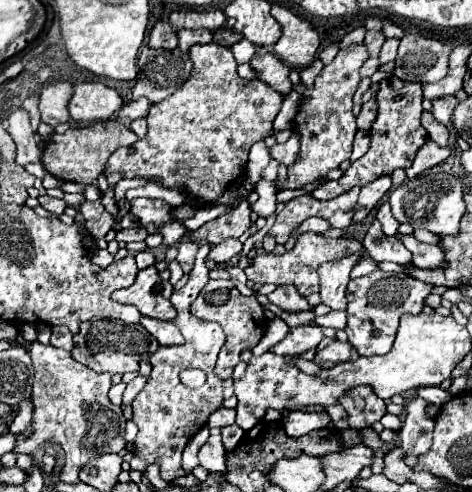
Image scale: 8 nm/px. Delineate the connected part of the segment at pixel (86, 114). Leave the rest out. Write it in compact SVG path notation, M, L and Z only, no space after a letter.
M82 82L74 86L74 94L68 102L70 118L78 124L104 122L120 110L122 98L116 90L100 82Z

